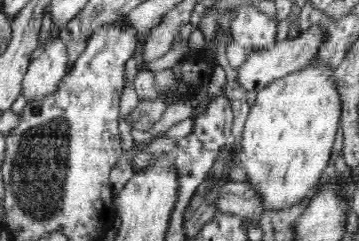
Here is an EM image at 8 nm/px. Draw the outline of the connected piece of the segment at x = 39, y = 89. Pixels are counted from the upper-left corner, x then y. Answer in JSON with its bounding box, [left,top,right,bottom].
[22,38,68,102]

